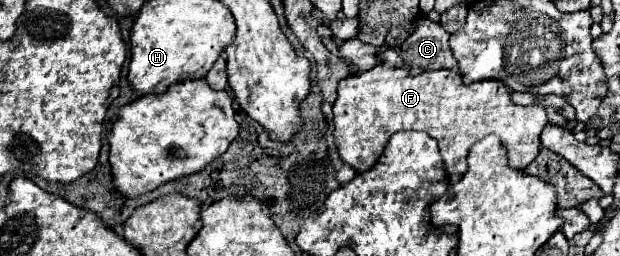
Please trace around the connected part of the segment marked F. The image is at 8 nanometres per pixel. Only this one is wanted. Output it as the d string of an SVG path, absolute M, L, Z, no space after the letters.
M378 64L368 72L350 74L340 80L338 98L332 110L338 156L358 174L370 170L370 166L382 156L390 136L400 130L422 130L432 136L438 142L448 176L462 176L466 172L470 146L488 134L502 140L510 168L524 170L538 156L540 132L548 124L542 106L514 104L502 82L462 84L456 68L410 76L406 66L388 68Z

